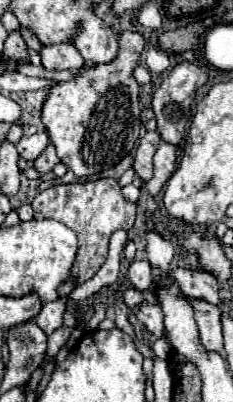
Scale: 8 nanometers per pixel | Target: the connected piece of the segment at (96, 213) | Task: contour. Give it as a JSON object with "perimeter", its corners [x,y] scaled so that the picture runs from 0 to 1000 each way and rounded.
{"perimeter":[[[429,443],[403,453],[326,453],[326,458],[258,458],[172,478],[146,502],[146,542],[223,542],[292,567],[309,567],[335,587],[335,627],[300,687],[326,692],[326,711],[386,697],[421,667],[455,652],[464,637],[464,597],[498,572],[558,572],[584,542],[584,507],[532,498],[515,478],[515,458],[489,443]]]}

